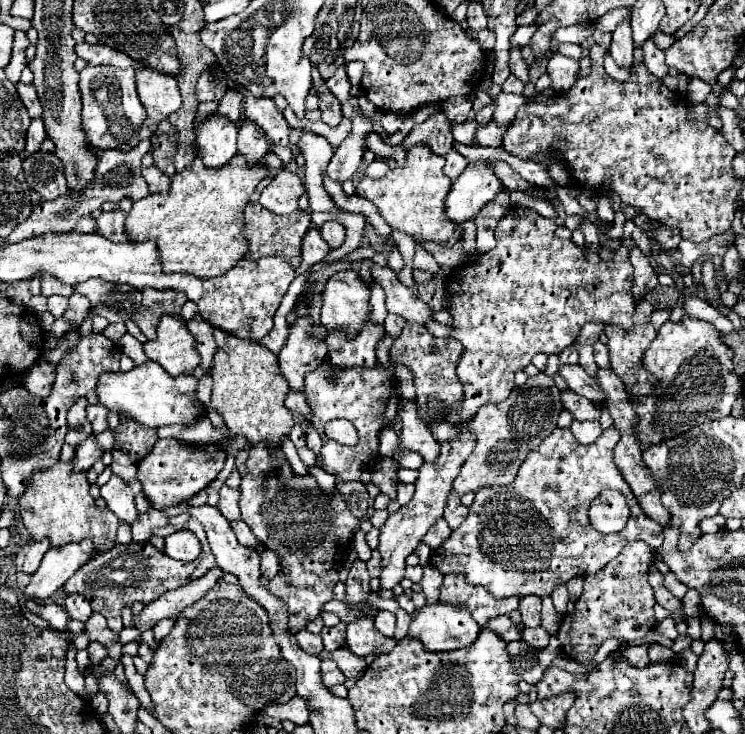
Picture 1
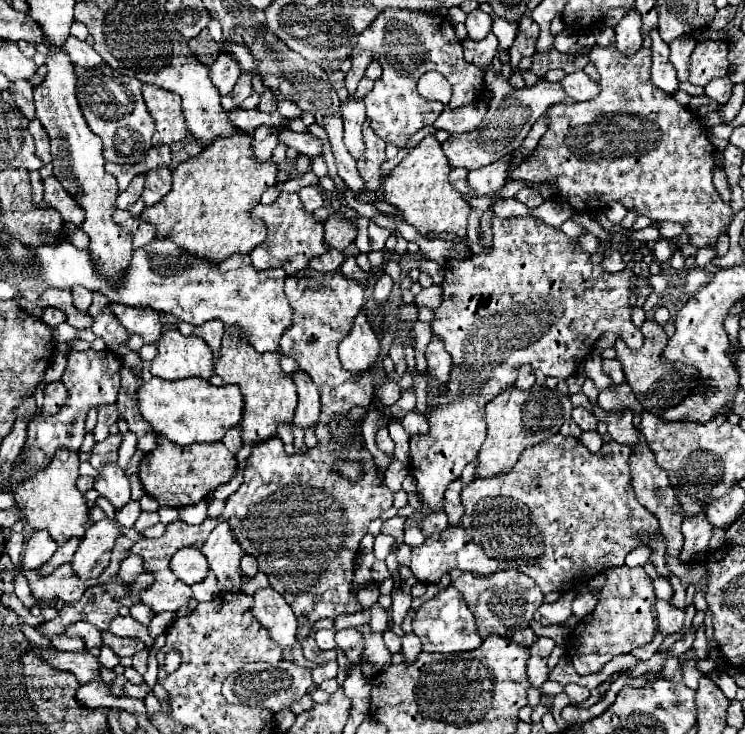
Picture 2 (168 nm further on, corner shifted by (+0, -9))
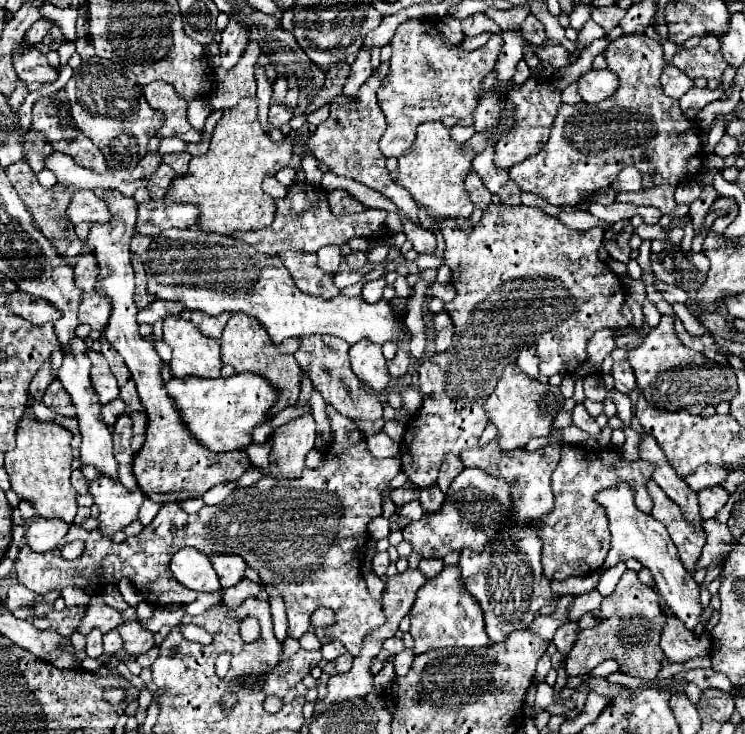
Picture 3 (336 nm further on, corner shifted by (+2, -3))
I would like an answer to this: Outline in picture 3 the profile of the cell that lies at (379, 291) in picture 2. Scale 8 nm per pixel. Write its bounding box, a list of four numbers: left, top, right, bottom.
[362,277,386,303]

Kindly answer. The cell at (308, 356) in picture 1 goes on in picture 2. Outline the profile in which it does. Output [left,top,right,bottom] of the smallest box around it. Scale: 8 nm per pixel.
[294,371,320,429]

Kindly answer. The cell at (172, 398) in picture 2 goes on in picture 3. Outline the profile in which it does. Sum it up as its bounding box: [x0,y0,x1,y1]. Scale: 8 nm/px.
[164,373,276,451]

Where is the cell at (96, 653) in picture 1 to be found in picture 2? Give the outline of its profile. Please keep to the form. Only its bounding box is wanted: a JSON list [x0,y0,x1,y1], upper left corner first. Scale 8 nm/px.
[100,645,120,669]

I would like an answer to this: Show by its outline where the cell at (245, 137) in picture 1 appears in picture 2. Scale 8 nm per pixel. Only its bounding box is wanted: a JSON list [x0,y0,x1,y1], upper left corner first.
[254,123,284,161]

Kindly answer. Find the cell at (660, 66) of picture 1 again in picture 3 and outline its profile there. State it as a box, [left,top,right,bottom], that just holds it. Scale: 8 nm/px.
[662,65,694,99]

